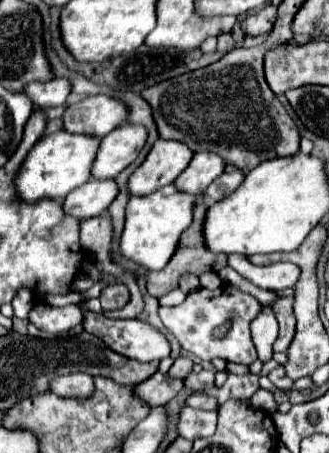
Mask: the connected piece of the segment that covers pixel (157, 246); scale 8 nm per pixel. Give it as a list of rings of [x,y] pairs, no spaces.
[[[173,184],[163,186],[147,196],[131,196],[127,204],[127,220],[121,236],[121,254],[135,260],[147,270],[161,270],[179,246],[181,232],[185,232],[193,222],[193,208],[197,196],[179,192]]]

